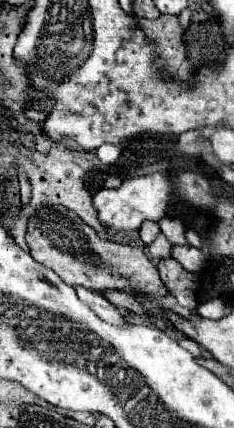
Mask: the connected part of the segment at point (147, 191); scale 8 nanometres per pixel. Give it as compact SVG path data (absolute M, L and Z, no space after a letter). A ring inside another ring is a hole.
M150 173L150 175L140 175L140 177L126 179L122 183L122 187L118 187L118 189L102 187L92 197L92 205L98 211L98 219L106 229L134 231L134 229L140 229L140 225L146 219L158 221L158 219L166 217L166 207L168 207L168 199L170 199L172 191L174 191L172 179L166 173Z

